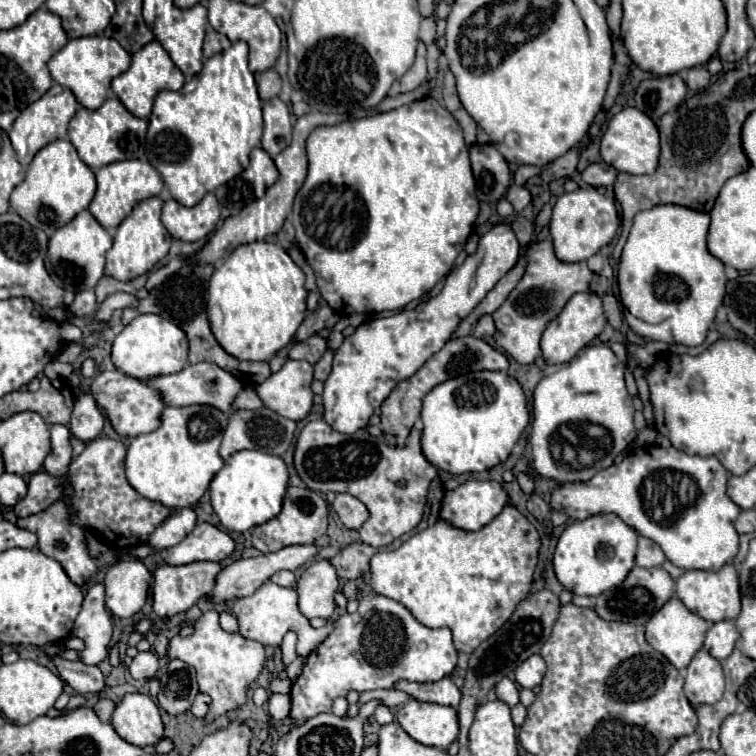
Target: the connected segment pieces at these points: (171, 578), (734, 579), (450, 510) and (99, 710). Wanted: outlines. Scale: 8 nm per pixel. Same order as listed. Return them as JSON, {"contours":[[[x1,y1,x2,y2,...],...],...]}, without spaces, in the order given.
{"contours":[[[192,562,184,566,170,566,170,564,158,564,154,572,154,614,156,616,172,616,178,612,188,610,198,598,210,594,214,586,214,578,220,572,218,562]],[[728,562,716,572,706,570,688,570,676,580,676,596,690,608,694,614,702,616,708,622,720,622,720,620,732,620,740,614,741,594,738,586,738,572]],[[466,480,456,490,446,492,440,518,462,530,480,530,492,522,508,502,502,484,494,480]],[[98,700,96,702,96,706,94,706,94,712,98,714,98,718,102,720,102,722,108,722,110,720,110,716,112,716,112,712,114,712,114,702,112,700]]]}

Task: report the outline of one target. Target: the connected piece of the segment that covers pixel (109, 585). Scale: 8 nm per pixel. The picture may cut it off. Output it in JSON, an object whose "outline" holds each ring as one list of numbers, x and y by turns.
{"outline":[[120,560,104,576,106,606,118,618,130,618,142,610,148,598,150,572,142,560]]}

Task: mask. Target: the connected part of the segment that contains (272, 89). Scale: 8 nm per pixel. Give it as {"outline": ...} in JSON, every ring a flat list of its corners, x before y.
{"outline":[[274,68,266,70,266,72,260,72,256,74,256,84,258,84,258,94,262,100,270,100,274,96,280,94,280,86,282,86,282,80,278,76,278,72]]}

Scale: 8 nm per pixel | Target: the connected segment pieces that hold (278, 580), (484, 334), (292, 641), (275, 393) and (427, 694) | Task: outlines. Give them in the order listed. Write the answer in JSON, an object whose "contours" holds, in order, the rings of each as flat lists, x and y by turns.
{"contours":[[[280,570,280,572,276,572,270,580,272,580,274,584,286,586,286,588,290,588,290,586,294,586,294,584,296,584,296,578,294,578,294,574,292,574,290,570]],[[482,316,472,332,472,336,476,338,490,338,494,334,494,322,492,322,492,316]],[[288,632,286,636,284,636,284,642,282,642,282,662,284,662,284,668,288,668,292,662,294,662,294,658,298,656,296,654,296,634,294,632]],[[286,360,280,372,256,386,262,402,290,420,302,420,312,408,312,364,306,360]],[[442,678,438,682,408,682,408,680,398,680,394,684,396,690,402,690,410,694,412,698,420,702,436,702,436,704,448,704,448,706,458,706,460,702,460,690,450,678]]]}

